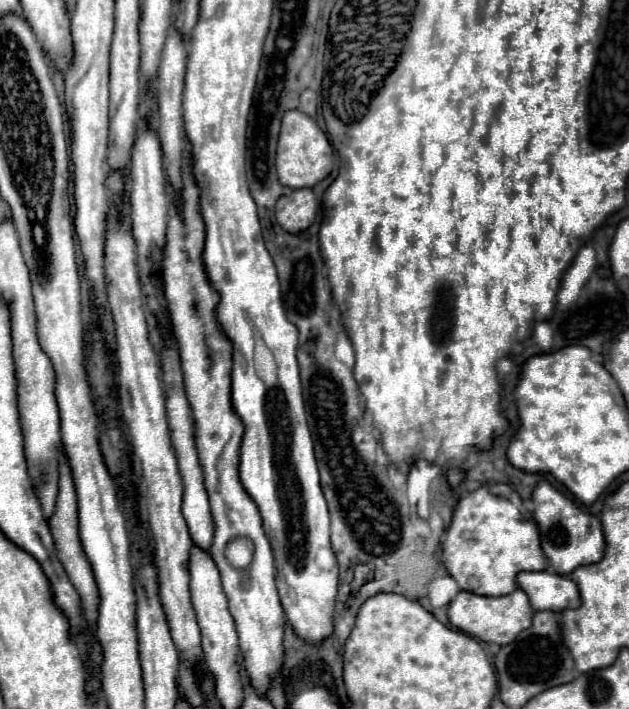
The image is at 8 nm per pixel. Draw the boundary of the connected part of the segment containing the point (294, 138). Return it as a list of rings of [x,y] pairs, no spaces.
[[[288,111],[282,119],[278,151],[276,151],[276,171],[278,171],[280,183],[292,189],[314,187],[332,171],[332,147],[328,137],[316,125],[316,121],[312,121],[300,111]]]

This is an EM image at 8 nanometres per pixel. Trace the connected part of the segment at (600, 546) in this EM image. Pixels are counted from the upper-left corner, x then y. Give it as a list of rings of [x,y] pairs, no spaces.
[[[542,481],[532,495],[534,503],[534,517],[540,529],[540,539],[542,539],[542,549],[548,557],[550,571],[570,575],[576,567],[596,563],[604,557],[604,535],[602,535],[602,525],[600,521],[582,511],[572,499],[562,495],[558,489],[554,489],[548,481]]]

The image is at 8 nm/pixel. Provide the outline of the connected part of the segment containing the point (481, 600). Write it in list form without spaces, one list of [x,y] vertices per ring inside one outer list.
[[[516,589],[510,595],[502,597],[482,597],[470,591],[460,591],[452,605],[448,607],[448,617],[450,625],[474,639],[486,641],[486,643],[496,643],[496,645],[508,645],[518,637],[520,631],[528,629],[532,625],[532,607],[528,603],[528,597],[522,589]]]

